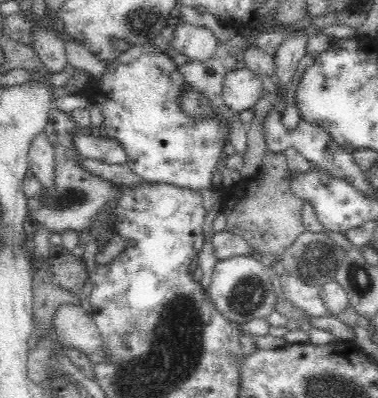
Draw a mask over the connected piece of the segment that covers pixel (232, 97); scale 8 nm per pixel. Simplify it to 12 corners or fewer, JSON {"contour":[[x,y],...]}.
{"contour":[[242,64],[225,74],[224,102],[238,113],[262,96],[257,74]]}

